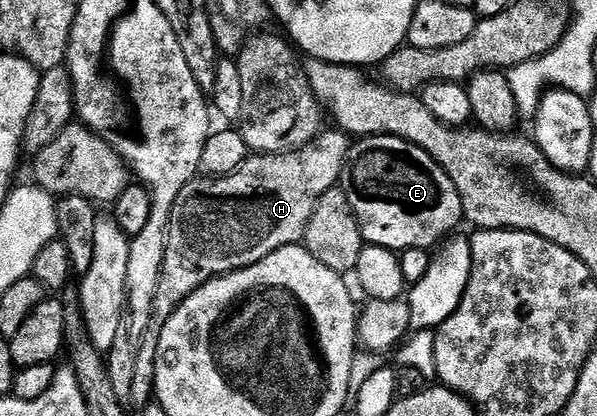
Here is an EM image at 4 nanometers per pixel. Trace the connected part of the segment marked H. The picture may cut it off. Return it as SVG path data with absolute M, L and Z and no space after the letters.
M341 131L326 132L319 132L306 145L291 149L289 153L247 156L246 162L228 175L202 175L182 188L171 207L170 220L166 227L162 271L158 277L158 286L154 289L152 325L155 330L163 329L183 299L190 293L195 293L213 277L223 277L225 273L235 273L237 269L254 265L260 259L272 255L272 251L285 245L299 244L305 238L308 219L320 195L339 184L352 144L351 138Z

